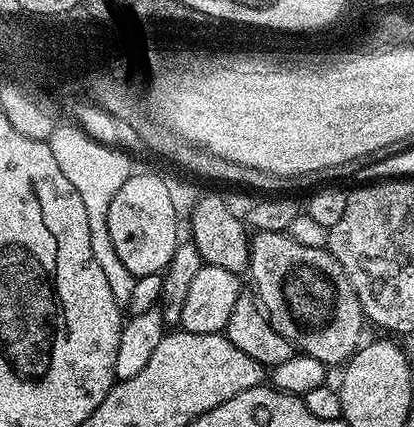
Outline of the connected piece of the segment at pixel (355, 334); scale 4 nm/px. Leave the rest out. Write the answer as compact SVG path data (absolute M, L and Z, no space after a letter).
M287 232L252 233L249 249L251 259L247 270L255 285L253 293L271 326L277 328L277 332L281 332L281 336L285 336L285 340L289 340L298 353L313 356L313 360L321 360L329 368L346 364L364 341L365 319L361 300L357 300L357 292L353 292L353 284L349 284L341 264L337 264L326 248L305 248L305 244L297 244L297 240L293 240Z

